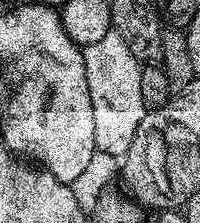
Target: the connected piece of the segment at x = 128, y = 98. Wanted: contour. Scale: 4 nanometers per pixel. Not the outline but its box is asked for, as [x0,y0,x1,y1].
[82,28,146,158]

